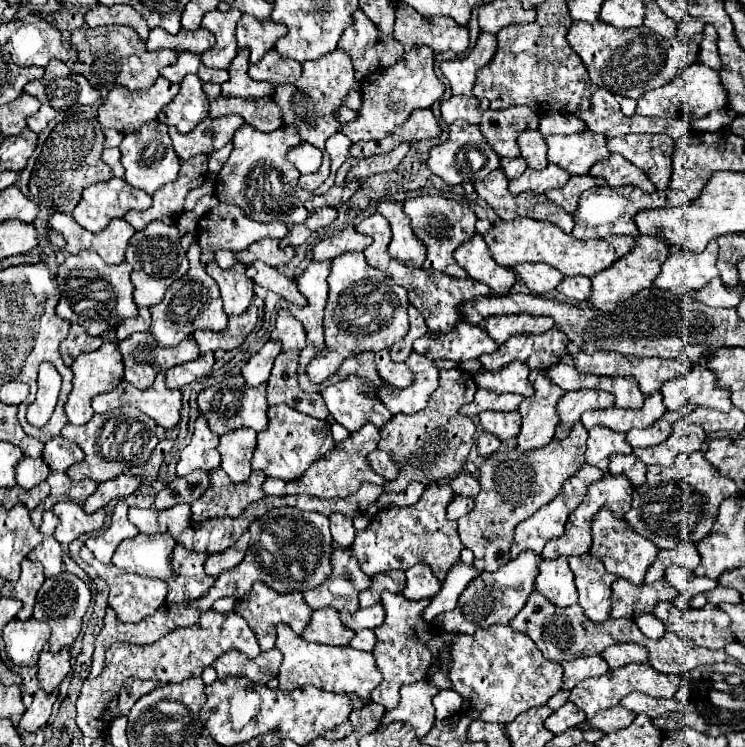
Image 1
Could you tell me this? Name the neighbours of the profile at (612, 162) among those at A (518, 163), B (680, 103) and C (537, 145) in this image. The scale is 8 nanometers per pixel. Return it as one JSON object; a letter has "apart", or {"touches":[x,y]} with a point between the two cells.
{"A":"apart","B":"apart","C":"apart"}

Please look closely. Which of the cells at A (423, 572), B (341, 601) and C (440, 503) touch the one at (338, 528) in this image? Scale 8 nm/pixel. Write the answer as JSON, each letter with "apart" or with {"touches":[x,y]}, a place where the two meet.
{"A":"apart","B":{"touches":[342,547]},"C":{"touches":[354,539]}}

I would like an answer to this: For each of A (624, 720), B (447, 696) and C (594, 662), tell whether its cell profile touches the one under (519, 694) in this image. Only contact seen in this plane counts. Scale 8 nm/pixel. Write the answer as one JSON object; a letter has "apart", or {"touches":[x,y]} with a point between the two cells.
{"A":"apart","B":{"touches":[461,698]},"C":{"touches":[562,675]}}

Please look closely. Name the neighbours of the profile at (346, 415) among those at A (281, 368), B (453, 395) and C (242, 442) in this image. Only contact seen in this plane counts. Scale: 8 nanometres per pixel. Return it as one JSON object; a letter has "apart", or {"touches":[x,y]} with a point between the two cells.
{"A":{"touches":[325,403]},"B":{"touches":[386,422]},"C":"apart"}

